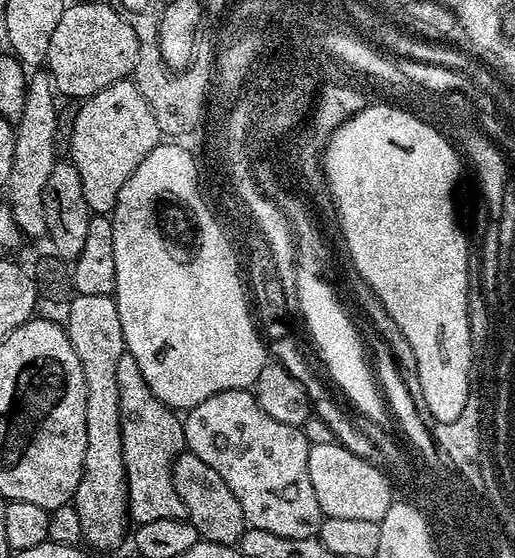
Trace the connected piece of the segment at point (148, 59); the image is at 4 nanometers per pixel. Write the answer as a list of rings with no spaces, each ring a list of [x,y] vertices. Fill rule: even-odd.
[[[142,24],[138,28],[138,58],[134,62],[131,79],[138,86],[142,98],[150,106],[154,118],[158,122],[161,133],[168,138],[179,138],[191,133],[201,123],[200,115],[206,112],[206,101],[210,96],[210,85],[206,82],[206,66],[214,66],[208,58],[200,58],[182,71],[182,78],[177,78],[164,64],[159,49],[159,30],[157,24]]]

